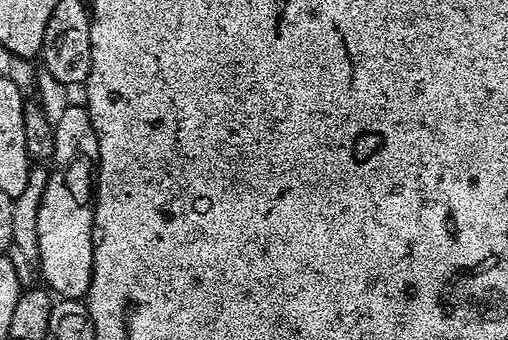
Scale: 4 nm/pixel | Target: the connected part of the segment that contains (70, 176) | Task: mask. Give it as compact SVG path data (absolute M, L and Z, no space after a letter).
M70 103L63 112L62 119L54 125L56 134L52 137L52 165L48 174L46 191L38 207L38 243L40 256L38 266L44 276L43 284L53 294L64 299L87 298L88 288L92 282L92 264L94 247L92 246L92 220L96 214L94 208L94 174L99 162L98 135L90 123L90 115L83 104Z

